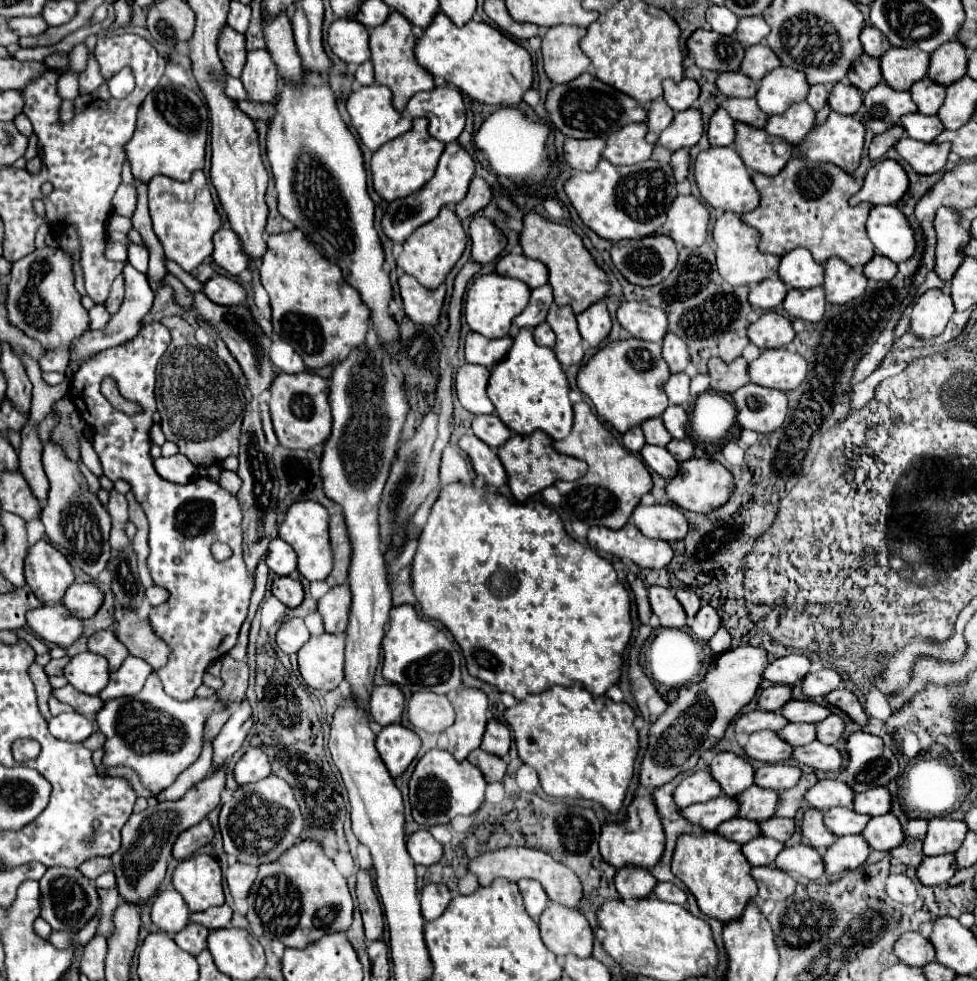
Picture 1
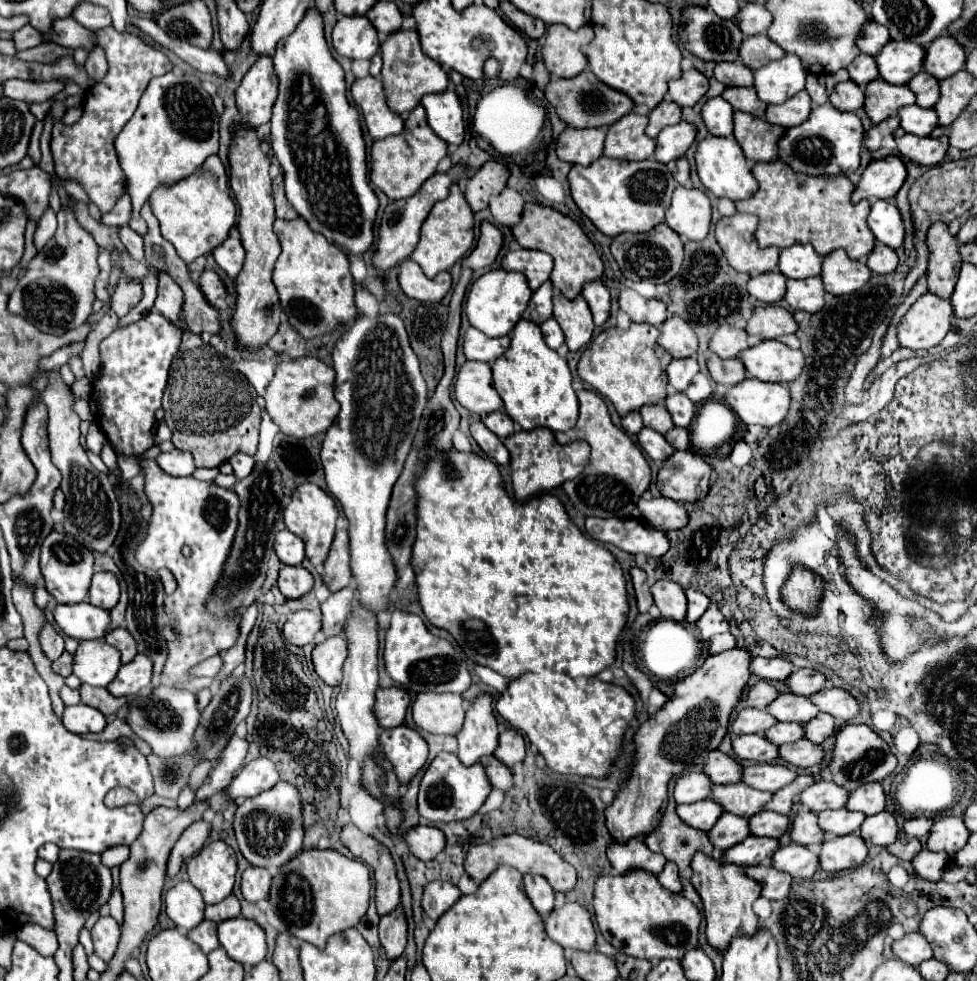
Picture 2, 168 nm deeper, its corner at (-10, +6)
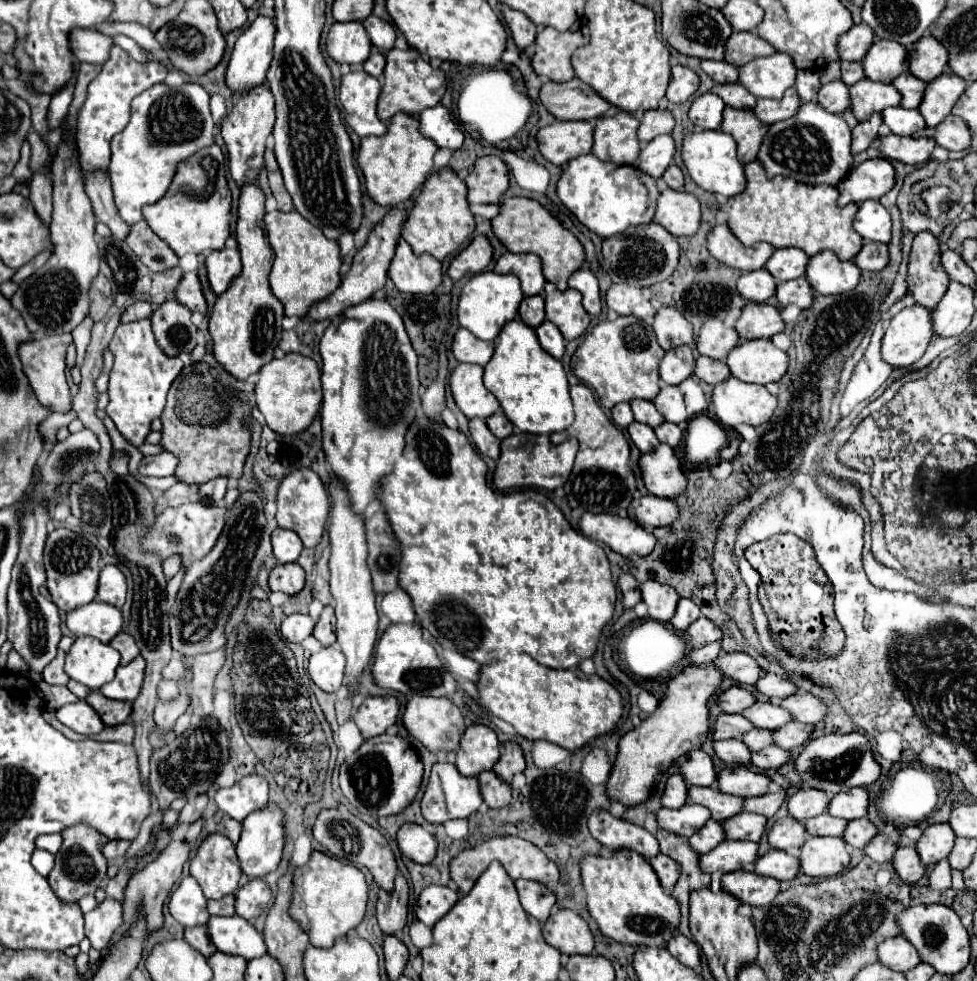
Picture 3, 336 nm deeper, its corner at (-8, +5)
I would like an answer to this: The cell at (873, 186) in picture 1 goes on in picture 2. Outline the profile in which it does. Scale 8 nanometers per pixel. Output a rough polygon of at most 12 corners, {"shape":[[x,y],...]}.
{"shape":[[900,157],[872,161],[852,201],[892,199],[904,185]]}

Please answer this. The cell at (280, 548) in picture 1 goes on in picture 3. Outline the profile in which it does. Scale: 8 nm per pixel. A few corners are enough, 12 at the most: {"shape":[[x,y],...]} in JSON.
{"shape":[[276,528],[272,548],[278,562],[298,560],[304,546],[296,532]]}

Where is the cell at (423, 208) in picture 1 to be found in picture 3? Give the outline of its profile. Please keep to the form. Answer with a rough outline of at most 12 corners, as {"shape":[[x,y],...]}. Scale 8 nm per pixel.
{"shape":[[396,208],[356,252],[328,298],[310,306],[310,320],[336,318],[374,296],[406,220]]}

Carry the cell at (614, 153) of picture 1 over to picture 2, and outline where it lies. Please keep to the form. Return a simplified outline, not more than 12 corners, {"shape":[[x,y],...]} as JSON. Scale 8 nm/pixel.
{"shape":[[628,113],[604,143],[614,159],[648,159],[656,145],[644,129],[648,119]]}

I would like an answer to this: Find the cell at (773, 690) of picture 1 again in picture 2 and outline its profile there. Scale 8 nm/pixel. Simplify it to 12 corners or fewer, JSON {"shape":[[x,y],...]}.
{"shape":[[758,681],[748,693],[748,705],[766,709],[780,691]]}

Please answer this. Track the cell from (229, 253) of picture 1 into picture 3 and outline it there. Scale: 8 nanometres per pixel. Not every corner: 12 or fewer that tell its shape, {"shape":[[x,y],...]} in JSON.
{"shape":[[238,250],[206,258],[210,290],[220,296],[242,272]]}

